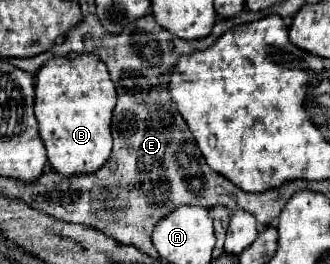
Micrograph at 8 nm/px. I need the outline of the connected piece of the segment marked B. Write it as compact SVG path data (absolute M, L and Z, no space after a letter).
M80 54L76 60L68 58L52 58L38 74L36 74L36 120L40 124L40 138L44 140L48 152L48 164L54 172L62 176L74 174L94 174L98 168L106 164L112 152L112 134L110 122L116 106L116 88L108 76L106 64L92 54Z

